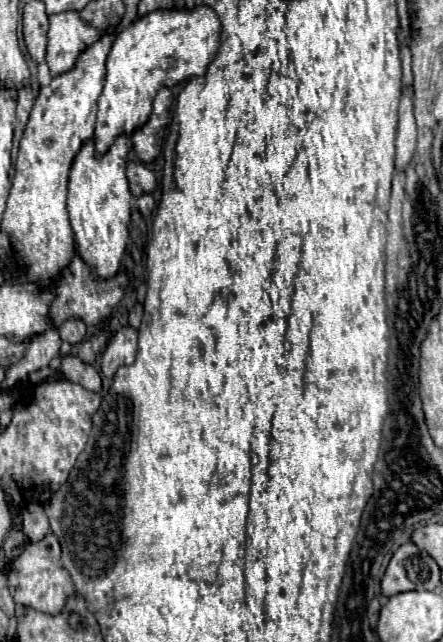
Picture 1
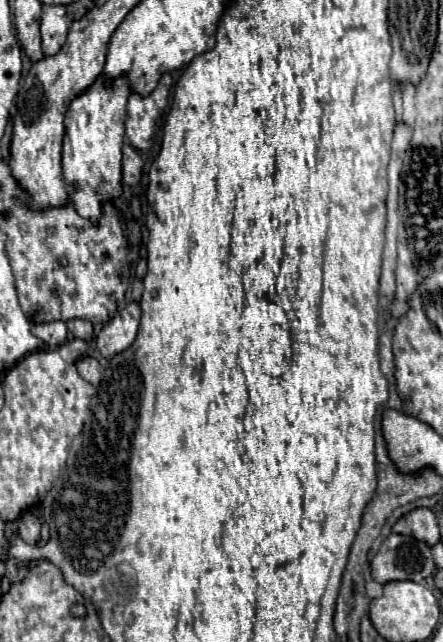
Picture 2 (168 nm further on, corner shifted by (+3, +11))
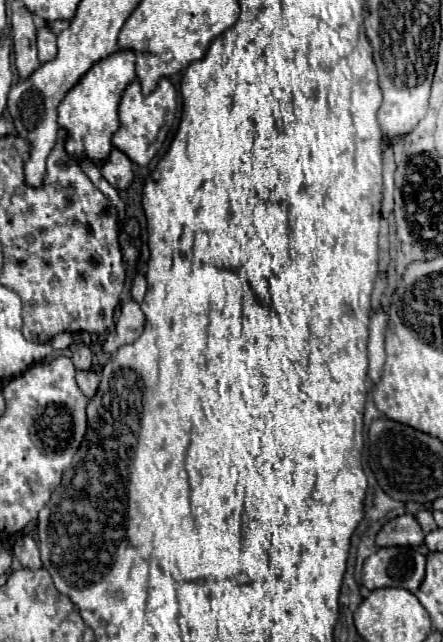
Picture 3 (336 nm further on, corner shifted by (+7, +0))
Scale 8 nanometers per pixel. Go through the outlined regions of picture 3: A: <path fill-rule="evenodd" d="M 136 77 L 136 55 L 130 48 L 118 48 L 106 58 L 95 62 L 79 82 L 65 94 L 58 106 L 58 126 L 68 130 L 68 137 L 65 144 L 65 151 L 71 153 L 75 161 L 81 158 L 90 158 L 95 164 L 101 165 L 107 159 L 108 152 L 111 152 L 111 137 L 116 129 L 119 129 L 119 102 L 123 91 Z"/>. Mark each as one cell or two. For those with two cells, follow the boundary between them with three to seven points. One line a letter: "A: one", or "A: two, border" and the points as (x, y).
A: one

